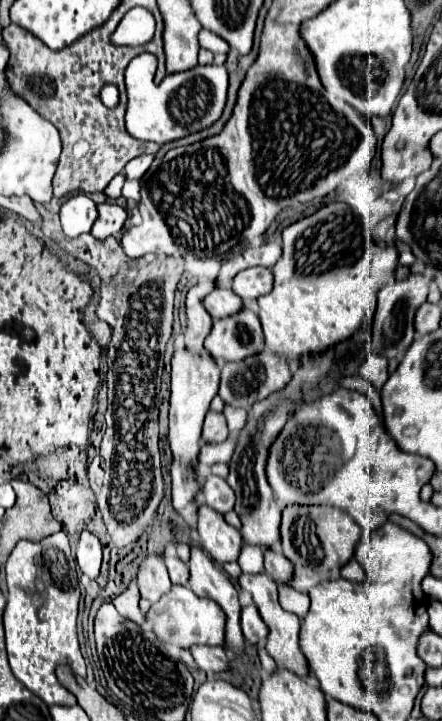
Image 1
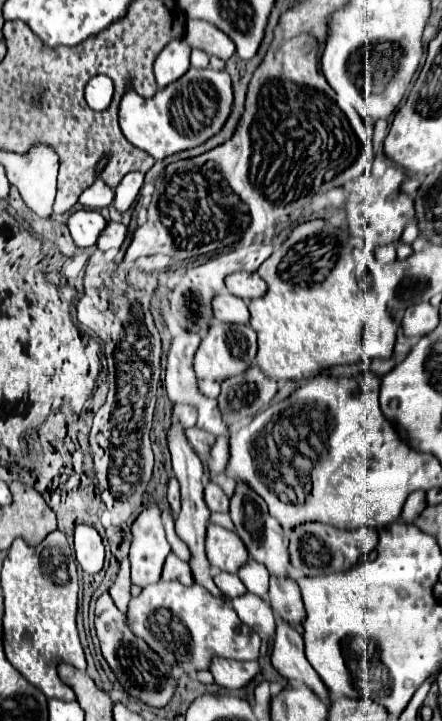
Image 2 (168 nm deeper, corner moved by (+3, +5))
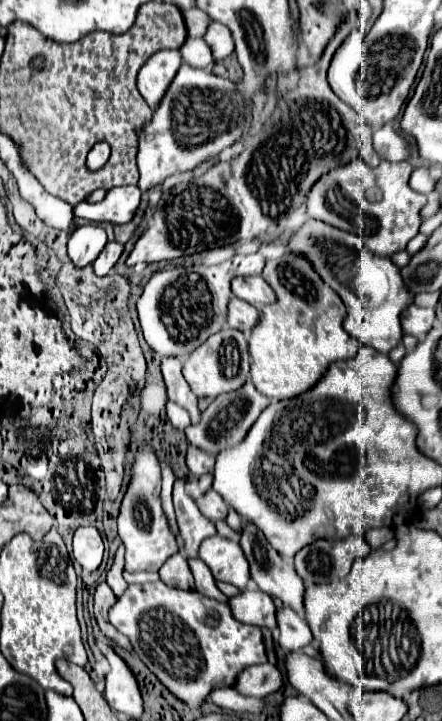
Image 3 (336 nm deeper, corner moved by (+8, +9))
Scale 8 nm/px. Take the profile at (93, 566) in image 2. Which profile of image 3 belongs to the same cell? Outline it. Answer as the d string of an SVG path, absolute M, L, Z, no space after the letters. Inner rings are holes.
M79 527L73 535L73 555L85 571L95 571L103 559L103 539L95 527Z

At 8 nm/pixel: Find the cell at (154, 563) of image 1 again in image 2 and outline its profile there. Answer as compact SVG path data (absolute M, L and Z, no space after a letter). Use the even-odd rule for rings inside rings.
M148 505L132 523L130 565L132 583L146 587L158 583L164 559L170 553L170 543L164 535L162 511L158 505Z

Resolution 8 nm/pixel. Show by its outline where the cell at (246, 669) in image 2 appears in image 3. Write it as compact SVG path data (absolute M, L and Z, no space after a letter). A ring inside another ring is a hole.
M269 663L251 665L237 675L233 687L245 697L265 697L281 687L281 673L275 665Z

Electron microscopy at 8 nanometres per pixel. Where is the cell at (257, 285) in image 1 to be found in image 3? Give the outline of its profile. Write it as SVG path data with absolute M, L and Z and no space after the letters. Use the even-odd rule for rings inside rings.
M259 275L257 277L235 277L231 281L231 291L235 297L239 297L255 307L261 307L261 305L275 301L273 289Z

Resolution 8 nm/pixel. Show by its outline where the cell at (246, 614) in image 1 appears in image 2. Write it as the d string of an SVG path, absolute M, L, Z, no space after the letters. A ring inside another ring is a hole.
M244 593L232 599L232 607L242 623L252 627L260 635L268 635L268 637L274 635L274 629L276 629L274 611L268 601L264 601L254 593Z

